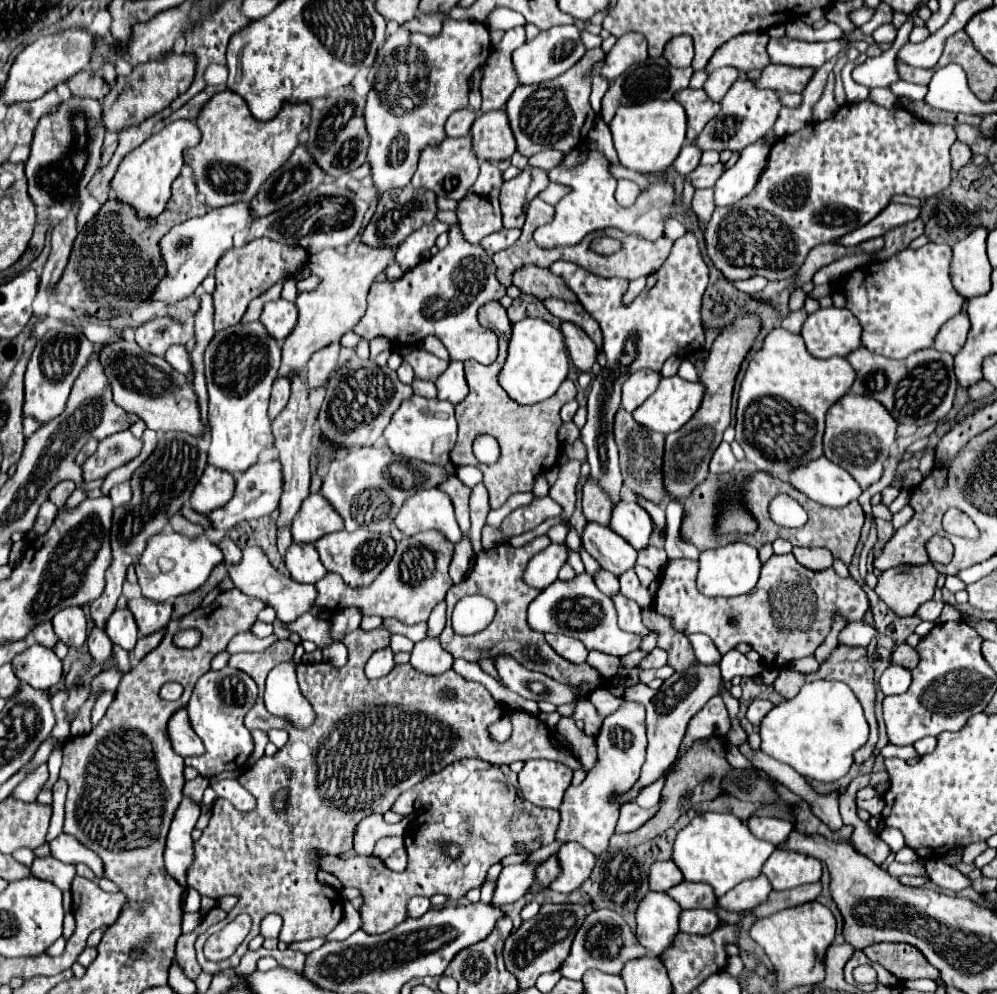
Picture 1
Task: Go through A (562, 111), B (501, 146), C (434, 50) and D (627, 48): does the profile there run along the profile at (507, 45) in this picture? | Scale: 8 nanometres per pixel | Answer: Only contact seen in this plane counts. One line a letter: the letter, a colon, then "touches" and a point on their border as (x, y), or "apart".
A: touches (509, 96)
B: touches (490, 110)
C: touches (486, 57)
D: apart

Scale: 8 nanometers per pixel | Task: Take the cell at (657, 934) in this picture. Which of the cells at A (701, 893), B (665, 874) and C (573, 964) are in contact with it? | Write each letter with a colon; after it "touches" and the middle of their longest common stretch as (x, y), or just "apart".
A: touches (675, 900)
B: touches (657, 891)
C: touches (640, 942)

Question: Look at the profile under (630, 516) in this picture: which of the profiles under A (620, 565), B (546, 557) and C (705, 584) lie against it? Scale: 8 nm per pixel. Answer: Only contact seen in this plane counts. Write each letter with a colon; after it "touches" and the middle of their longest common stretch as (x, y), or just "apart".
A: touches (623, 538)
B: apart
C: apart

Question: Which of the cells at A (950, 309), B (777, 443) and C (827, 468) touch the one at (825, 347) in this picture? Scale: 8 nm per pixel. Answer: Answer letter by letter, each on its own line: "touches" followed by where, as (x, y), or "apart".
A: touches (858, 322)
B: touches (815, 356)
C: apart

